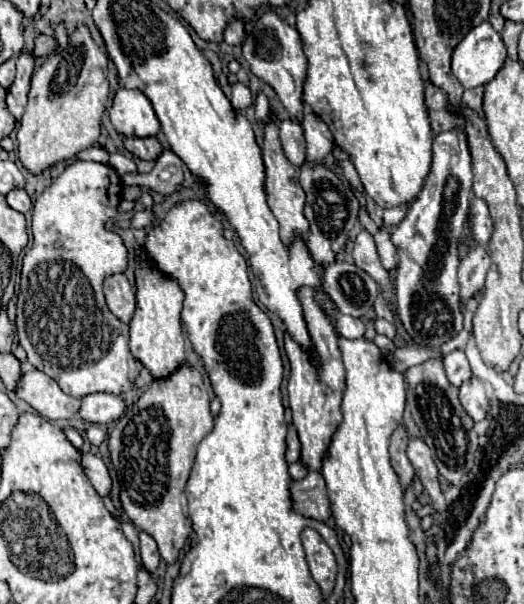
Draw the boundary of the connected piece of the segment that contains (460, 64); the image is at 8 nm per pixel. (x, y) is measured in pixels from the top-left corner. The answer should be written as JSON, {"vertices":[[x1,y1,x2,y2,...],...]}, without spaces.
{"vertices":[[482,22,472,28,452,52,452,74,464,88,476,88,488,84,506,58,506,46,500,34]]}

